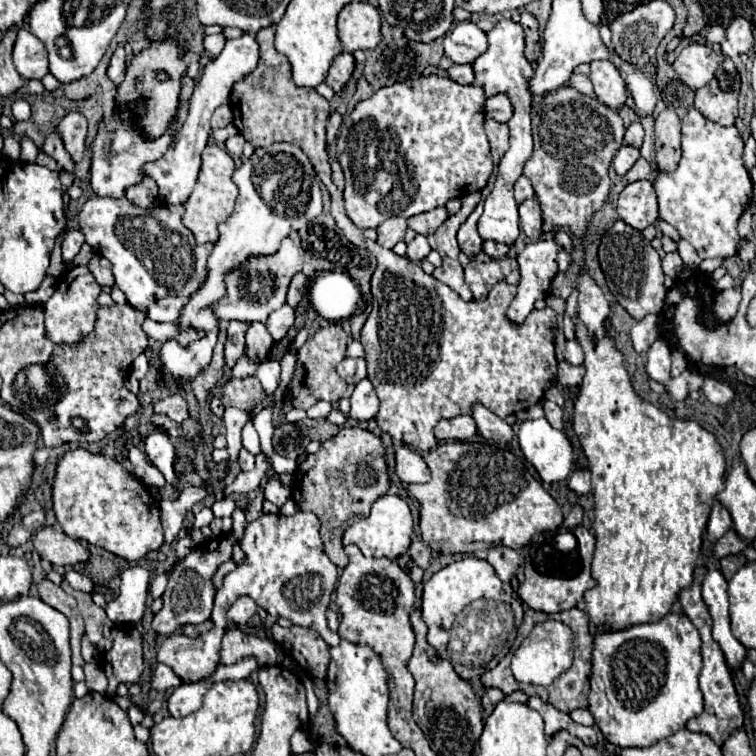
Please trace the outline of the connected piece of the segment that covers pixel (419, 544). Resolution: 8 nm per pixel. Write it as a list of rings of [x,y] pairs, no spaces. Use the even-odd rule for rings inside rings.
[[[414,538],[412,540],[412,544],[410,544],[410,550],[408,550],[408,554],[412,556],[412,560],[420,566],[420,568],[428,568],[428,564],[430,564],[430,554],[432,554],[432,550],[422,542],[422,540],[418,540],[418,538]]]

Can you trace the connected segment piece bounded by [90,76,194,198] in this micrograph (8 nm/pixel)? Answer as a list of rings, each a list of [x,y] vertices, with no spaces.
[[[188,76],[182,78],[182,92],[180,92],[180,106],[178,106],[178,114],[176,118],[170,122],[168,130],[156,138],[156,140],[148,140],[144,138],[136,128],[134,128],[134,118],[130,112],[122,112],[116,116],[106,116],[104,122],[98,128],[98,134],[94,138],[92,144],[92,168],[90,168],[90,186],[98,196],[112,196],[112,198],[120,198],[124,196],[126,188],[132,184],[140,184],[142,182],[142,174],[140,168],[144,162],[148,160],[156,160],[160,156],[164,156],[168,144],[172,142],[172,136],[176,134],[176,130],[180,128],[180,124],[184,122],[184,116],[188,112],[188,98],[192,94],[194,88],[194,80],[190,80]]]

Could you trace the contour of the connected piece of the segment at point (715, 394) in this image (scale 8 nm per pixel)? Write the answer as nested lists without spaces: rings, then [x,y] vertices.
[[[706,378],[704,380],[702,392],[716,406],[726,406],[732,400],[732,396],[734,396],[734,392],[732,392],[732,388],[728,384],[722,384],[722,382],[714,380],[714,378]]]

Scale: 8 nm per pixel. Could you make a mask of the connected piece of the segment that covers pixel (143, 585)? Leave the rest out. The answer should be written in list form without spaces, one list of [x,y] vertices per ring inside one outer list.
[[[132,566],[120,578],[120,596],[106,606],[106,614],[116,624],[138,624],[146,610],[150,574],[140,566]]]

